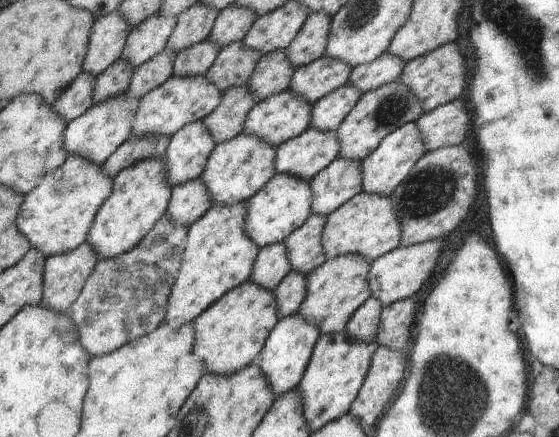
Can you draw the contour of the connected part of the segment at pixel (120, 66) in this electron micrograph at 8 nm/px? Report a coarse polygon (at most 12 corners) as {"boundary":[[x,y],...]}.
{"boundary":[[120,58],[103,73],[93,94],[94,104],[128,90],[134,72]]}

